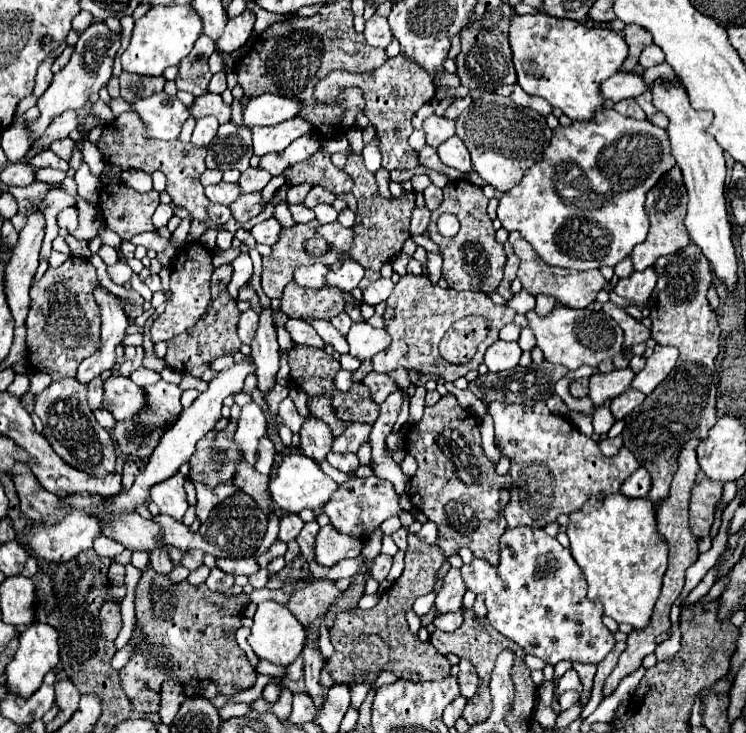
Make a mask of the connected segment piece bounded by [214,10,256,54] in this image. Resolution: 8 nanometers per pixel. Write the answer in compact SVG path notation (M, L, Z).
M246 10L240 16L230 18L226 28L224 28L224 34L214 42L216 44L216 52L218 54L230 54L230 52L242 48L248 42L250 34L252 34L254 20L256 18L254 18L252 10Z

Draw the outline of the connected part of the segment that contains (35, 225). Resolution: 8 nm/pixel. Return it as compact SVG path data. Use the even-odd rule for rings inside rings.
M34 212L28 216L18 244L6 264L6 300L16 326L22 326L30 308L30 286L38 268L38 254L44 238L44 214Z

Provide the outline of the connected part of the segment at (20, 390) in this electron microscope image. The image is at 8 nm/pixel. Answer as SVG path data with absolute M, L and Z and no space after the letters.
M16 374L14 378L14 396L22 398L30 390L30 378L26 374Z

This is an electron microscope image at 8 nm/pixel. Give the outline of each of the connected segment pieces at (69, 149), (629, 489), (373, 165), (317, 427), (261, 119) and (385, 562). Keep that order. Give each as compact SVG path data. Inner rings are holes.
M64 138L64 140L56 140L56 142L52 142L50 144L50 150L54 152L54 154L58 154L62 160L70 160L72 158L72 152L74 152L74 140L70 140L70 138Z
M644 468L636 470L620 486L620 492L624 496L628 496L628 498L646 498L648 496L648 490L650 490L650 474Z
M374 138L374 140L372 140L372 142L368 142L368 144L364 144L362 158L364 158L366 168L368 168L370 172L376 172L376 170L380 168L380 158L382 158L382 154L380 154L380 144L378 144L378 138Z
M310 416L300 428L300 448L306 456L316 460L324 460L326 454L332 450L332 438L334 436L328 424L314 416Z
M264 94L264 96L252 98L246 110L242 112L242 116L246 126L274 126L284 120L296 118L300 110L302 110L302 104L292 98Z
M378 554L378 558L374 558L374 562L372 562L370 576L378 582L384 582L388 572L390 572L390 566L392 566L392 558L386 556L386 554Z

